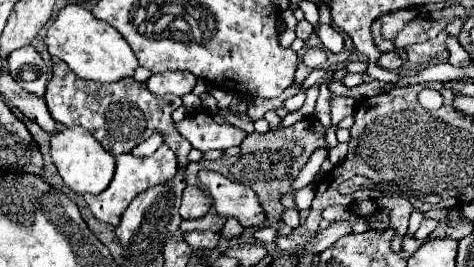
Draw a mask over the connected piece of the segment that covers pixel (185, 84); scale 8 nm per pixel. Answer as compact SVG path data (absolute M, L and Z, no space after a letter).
M168 71L168 73L160 73L160 75L152 75L146 83L146 87L156 93L156 95L166 95L172 93L176 97L188 95L192 93L192 89L196 87L196 77L188 71L178 73L178 71Z

